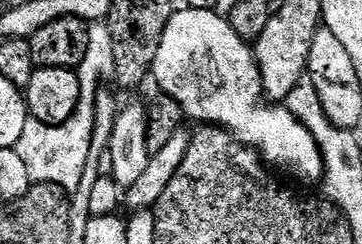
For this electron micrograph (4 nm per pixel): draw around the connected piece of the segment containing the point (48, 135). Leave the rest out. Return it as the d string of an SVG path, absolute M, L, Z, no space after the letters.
M96 21L89 26L88 52L76 70L81 89L76 113L72 113L68 121L55 127L27 118L24 133L20 133L20 141L16 148L34 183L58 185L68 193L74 192L80 185L80 177L84 177L84 169L88 165L94 132L94 102L102 87L100 83L113 78L115 71L111 31L105 22Z

